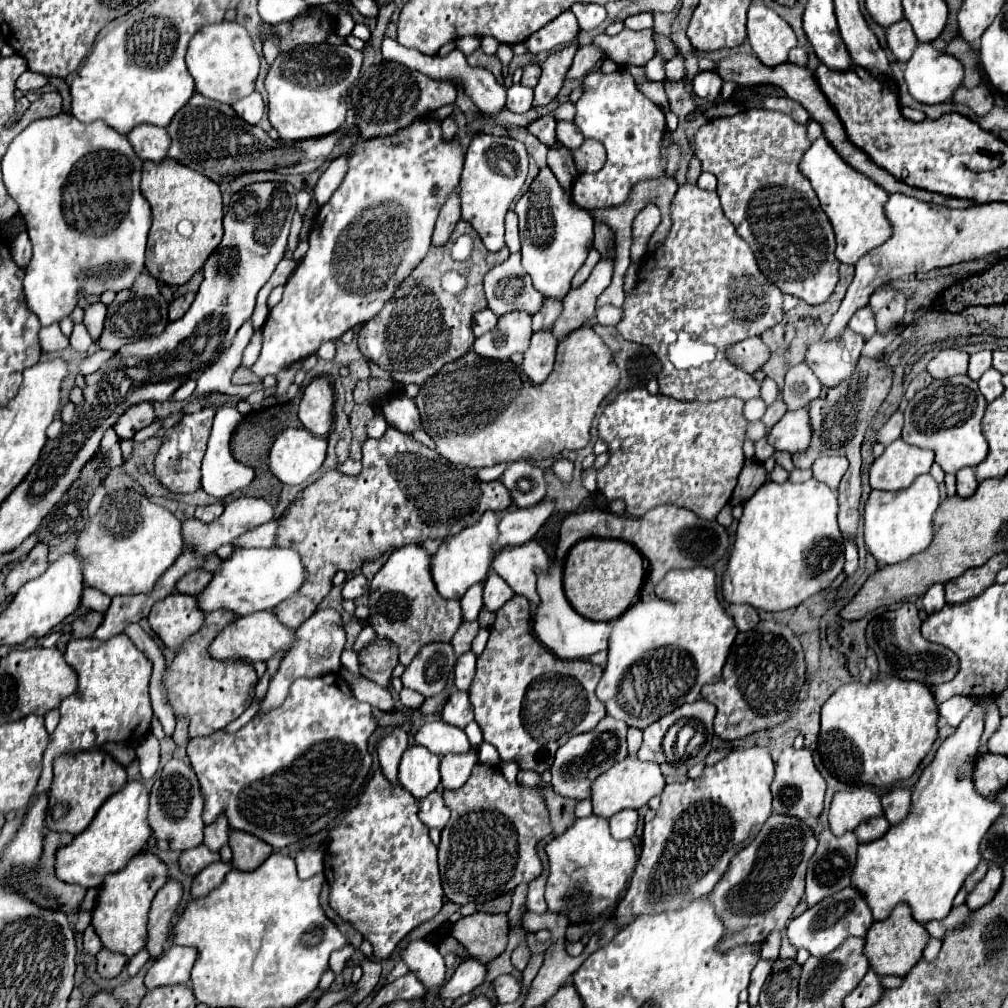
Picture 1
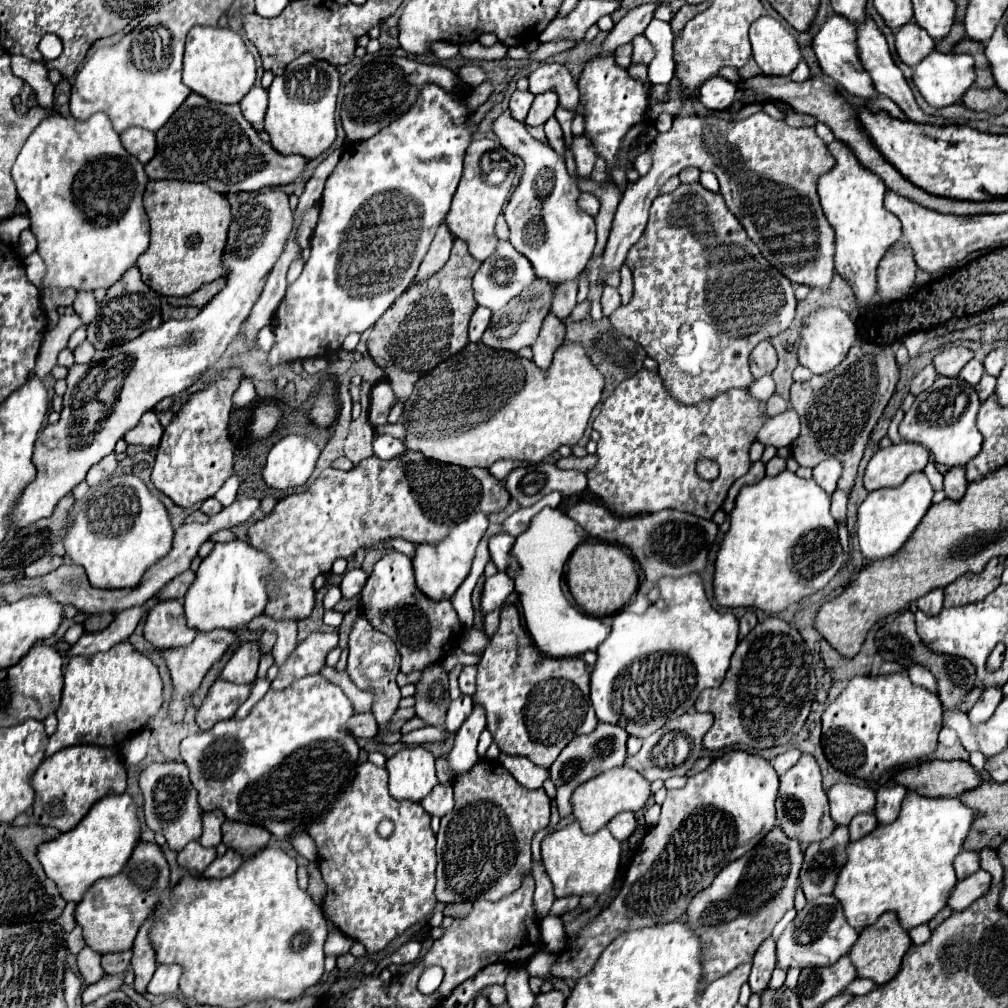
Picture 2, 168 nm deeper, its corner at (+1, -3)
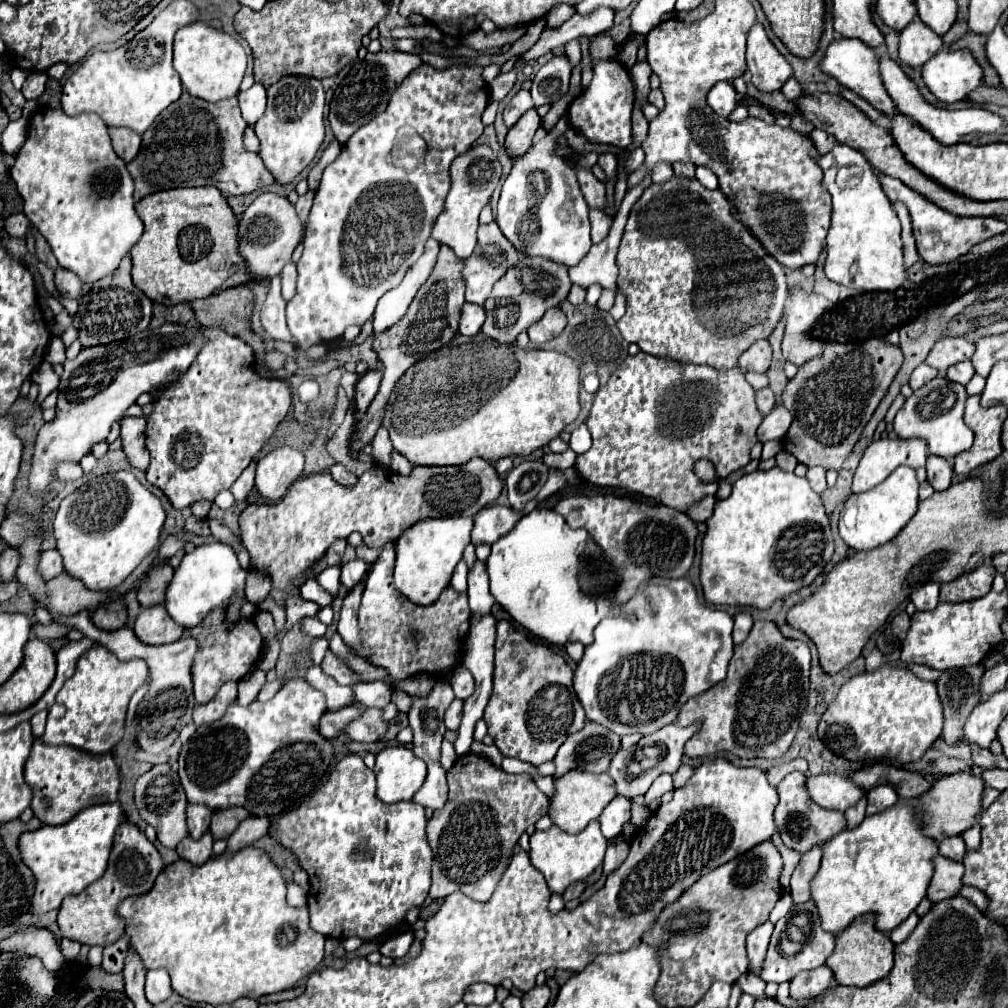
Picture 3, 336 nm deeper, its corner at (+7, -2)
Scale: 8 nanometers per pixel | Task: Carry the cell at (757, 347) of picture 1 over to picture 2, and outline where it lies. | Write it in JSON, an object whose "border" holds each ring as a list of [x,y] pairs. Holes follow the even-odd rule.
{"border":[[[770,340],[760,342],[750,356],[750,368],[752,368],[752,376],[760,378],[764,374],[770,374],[776,368],[776,350],[770,344]]]}

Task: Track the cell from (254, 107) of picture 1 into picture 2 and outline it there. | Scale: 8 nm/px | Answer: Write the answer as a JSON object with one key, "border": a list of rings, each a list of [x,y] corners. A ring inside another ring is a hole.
{"border":[[[254,86],[240,102],[244,118],[252,124],[262,124],[264,122],[266,106],[268,106],[268,92],[260,86]]]}

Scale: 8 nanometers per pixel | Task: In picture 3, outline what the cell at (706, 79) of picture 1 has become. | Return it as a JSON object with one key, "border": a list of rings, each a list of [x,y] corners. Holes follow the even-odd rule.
{"border":[[[718,81],[710,91],[708,91],[708,97],[706,97],[708,105],[712,107],[714,113],[722,115],[722,117],[728,117],[732,113],[732,109],[738,105],[738,99],[736,99],[736,91],[732,87],[732,83],[728,81]]]}

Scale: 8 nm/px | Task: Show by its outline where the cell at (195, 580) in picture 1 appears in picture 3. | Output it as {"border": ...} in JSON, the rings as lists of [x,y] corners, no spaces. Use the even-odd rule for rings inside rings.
{"border":[[[160,565],[158,569],[150,571],[146,579],[138,585],[138,601],[142,607],[152,607],[158,603],[164,603],[166,599],[166,587],[170,585],[170,579],[174,575],[174,569],[170,565]]]}

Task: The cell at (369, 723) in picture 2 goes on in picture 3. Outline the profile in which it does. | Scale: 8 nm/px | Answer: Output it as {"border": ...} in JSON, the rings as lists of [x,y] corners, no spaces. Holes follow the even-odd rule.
{"border":[[[354,703],[350,707],[342,707],[334,713],[324,713],[322,721],[320,721],[320,733],[328,739],[332,737],[338,737],[340,733],[344,733],[346,725],[352,723],[354,719],[358,719],[358,715],[362,713],[362,705]]]}

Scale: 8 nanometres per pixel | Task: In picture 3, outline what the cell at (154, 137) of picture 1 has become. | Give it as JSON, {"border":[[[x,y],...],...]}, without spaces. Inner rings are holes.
{"border":[[[108,127],[108,133],[112,137],[112,145],[114,145],[114,151],[126,161],[130,163],[138,151],[140,151],[140,141],[142,137],[134,131],[130,131],[128,127]]]}

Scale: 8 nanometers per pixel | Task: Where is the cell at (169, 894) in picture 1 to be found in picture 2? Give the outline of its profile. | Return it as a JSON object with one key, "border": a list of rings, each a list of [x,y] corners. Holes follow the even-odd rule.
{"border":[[[148,918],[142,928],[138,930],[138,936],[134,940],[134,956],[132,956],[132,970],[134,970],[134,988],[138,994],[146,992],[146,986],[156,970],[156,960],[154,960],[154,948],[148,940],[148,928],[152,926],[154,918]]]}

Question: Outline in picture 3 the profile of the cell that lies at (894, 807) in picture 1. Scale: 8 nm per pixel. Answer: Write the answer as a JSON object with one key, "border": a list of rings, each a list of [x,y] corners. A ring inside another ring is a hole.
{"border":[[[878,785],[878,787],[870,789],[870,791],[866,793],[866,799],[868,799],[866,815],[882,813],[882,811],[886,811],[888,807],[892,807],[892,805],[898,803],[898,795],[896,795],[896,791],[894,791],[890,785]]]}

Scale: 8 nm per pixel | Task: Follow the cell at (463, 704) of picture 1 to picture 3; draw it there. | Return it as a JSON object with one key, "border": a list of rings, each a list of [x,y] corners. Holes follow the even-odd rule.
{"border":[[[454,699],[452,705],[450,705],[448,711],[446,711],[446,727],[452,729],[452,731],[456,731],[458,725],[460,725],[460,719],[462,719],[462,705],[464,705],[464,701]]]}

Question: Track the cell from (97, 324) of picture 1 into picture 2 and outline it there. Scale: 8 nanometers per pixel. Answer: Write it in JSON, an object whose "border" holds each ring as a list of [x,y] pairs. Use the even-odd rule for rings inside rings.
{"border":[[[78,292],[78,296],[76,296],[76,300],[74,300],[72,306],[74,306],[76,314],[84,320],[84,324],[88,324],[88,320],[96,318],[98,304],[96,304],[92,292]]]}

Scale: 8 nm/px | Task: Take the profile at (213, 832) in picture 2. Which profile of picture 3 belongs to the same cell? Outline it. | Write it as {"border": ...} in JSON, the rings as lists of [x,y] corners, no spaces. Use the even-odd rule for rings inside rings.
{"border":[[[188,805],[186,817],[188,817],[190,837],[192,837],[192,839],[200,839],[200,837],[210,829],[212,809],[206,807],[206,805]]]}

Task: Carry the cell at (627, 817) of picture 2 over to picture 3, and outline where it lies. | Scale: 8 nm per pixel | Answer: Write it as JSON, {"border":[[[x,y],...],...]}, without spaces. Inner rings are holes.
{"border":[[[614,797],[608,807],[602,811],[602,835],[606,839],[614,839],[620,835],[624,823],[630,821],[630,799],[628,797]]]}

